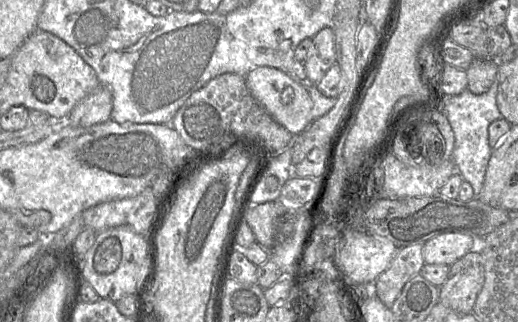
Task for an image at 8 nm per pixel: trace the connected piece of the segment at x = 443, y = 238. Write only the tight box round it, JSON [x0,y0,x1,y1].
[423,233,479,266]

